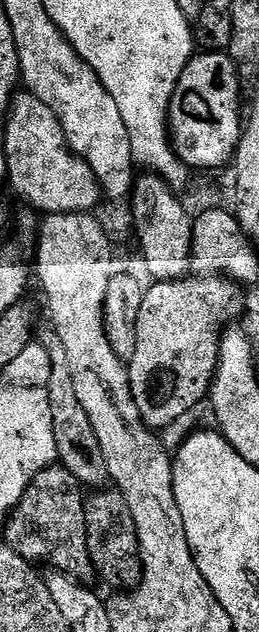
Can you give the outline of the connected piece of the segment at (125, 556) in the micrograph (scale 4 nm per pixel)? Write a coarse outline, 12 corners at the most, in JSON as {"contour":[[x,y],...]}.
{"contour":[[113,487],[85,502],[96,576],[113,591],[137,589],[139,535]]}

